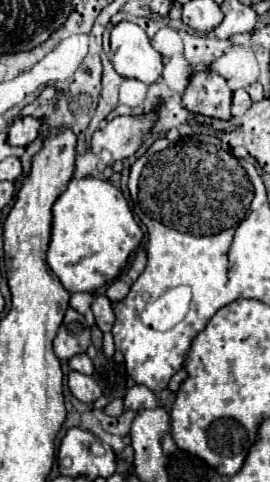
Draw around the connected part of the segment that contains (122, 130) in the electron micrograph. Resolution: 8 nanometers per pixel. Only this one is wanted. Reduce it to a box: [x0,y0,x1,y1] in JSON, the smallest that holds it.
[91,114,155,170]

